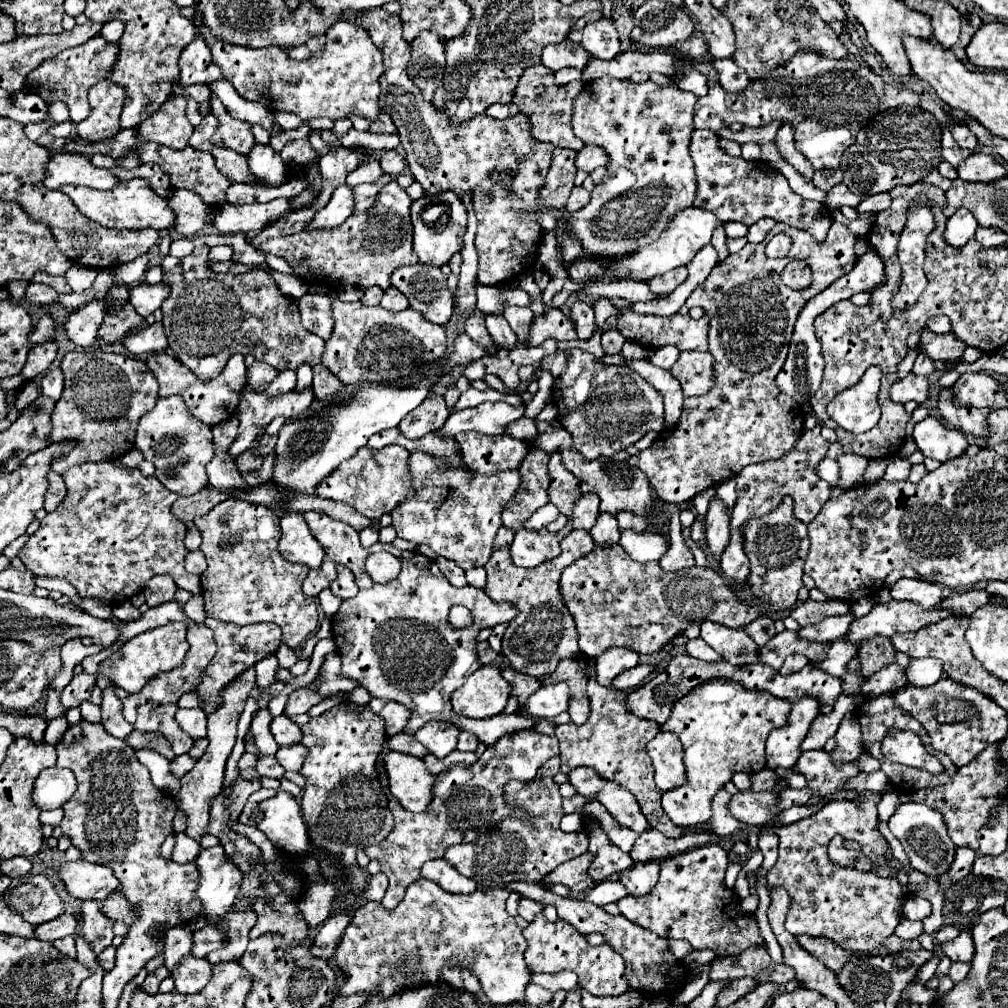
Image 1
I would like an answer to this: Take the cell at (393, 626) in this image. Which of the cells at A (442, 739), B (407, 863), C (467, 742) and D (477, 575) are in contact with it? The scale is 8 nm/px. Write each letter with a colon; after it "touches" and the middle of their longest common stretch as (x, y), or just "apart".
A: touches (438, 719)
B: touches (508, 735)
C: touches (472, 734)
D: touches (475, 587)

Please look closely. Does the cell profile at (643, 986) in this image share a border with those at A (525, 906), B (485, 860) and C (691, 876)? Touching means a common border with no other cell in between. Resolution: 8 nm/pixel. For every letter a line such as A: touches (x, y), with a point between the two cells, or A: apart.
A: touches (533, 900)
B: touches (523, 881)
C: touches (642, 927)

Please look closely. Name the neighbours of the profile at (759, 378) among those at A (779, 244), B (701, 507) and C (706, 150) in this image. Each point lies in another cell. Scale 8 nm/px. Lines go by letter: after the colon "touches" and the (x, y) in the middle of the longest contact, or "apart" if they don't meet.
A: touches (776, 257)
B: touches (703, 490)
C: touches (806, 230)

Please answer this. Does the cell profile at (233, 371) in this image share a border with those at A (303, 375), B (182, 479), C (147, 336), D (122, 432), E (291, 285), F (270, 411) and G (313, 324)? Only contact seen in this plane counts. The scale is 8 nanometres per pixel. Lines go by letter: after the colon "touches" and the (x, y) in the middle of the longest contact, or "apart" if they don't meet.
A: apart
B: touches (188, 408)
C: touches (157, 352)
D: touches (154, 376)
E: apart
F: touches (238, 401)
G: apart

